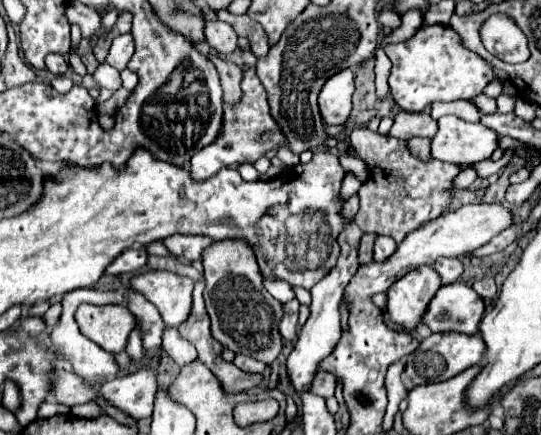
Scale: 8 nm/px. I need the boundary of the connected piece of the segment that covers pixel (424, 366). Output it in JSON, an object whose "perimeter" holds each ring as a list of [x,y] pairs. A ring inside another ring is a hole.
{"perimeter":[[[431,334],[425,338],[419,348],[407,356],[407,374],[413,380],[415,386],[419,384],[431,384],[431,382],[443,382],[459,372],[463,372],[469,366],[475,366],[481,362],[485,352],[485,342],[481,336],[467,336],[467,334]]]}

